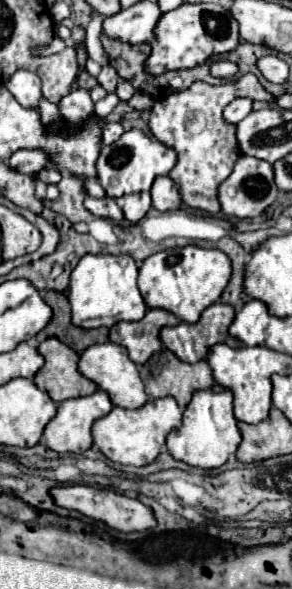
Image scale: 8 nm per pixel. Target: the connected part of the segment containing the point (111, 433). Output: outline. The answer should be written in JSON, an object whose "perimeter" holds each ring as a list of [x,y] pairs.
{"perimeter":[[[165,396],[159,400],[149,400],[147,404],[135,410],[113,408],[107,416],[93,422],[93,442],[113,462],[145,466],[159,456],[159,452],[165,446],[167,434],[179,426],[181,426],[181,408],[177,406],[175,398]]]}

